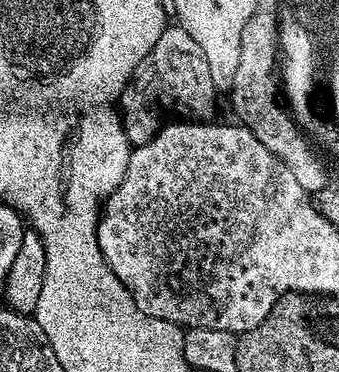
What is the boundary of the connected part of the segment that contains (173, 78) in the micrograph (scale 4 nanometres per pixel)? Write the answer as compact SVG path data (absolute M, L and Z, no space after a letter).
M178 25L164 27L157 45L147 54L145 72L147 71L147 91L159 103L167 107L183 107L184 116L195 121L207 121L215 111L215 87L217 91L217 76L213 69L209 69L209 61L205 61L205 53L201 53L201 45L193 41L193 37L185 28Z

